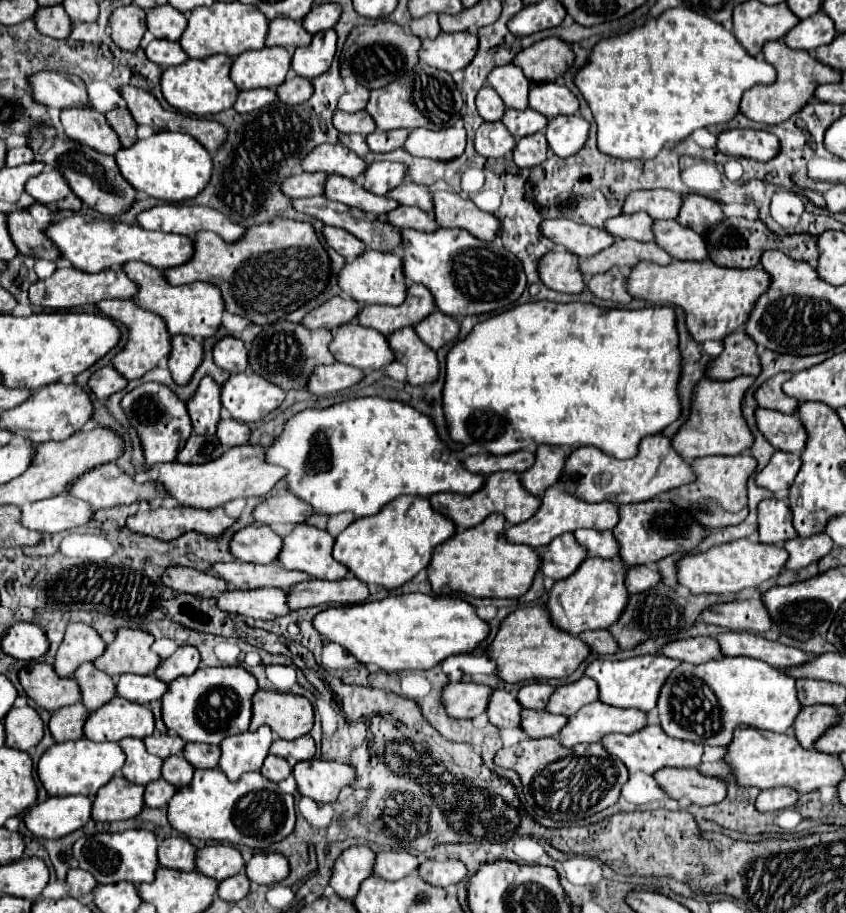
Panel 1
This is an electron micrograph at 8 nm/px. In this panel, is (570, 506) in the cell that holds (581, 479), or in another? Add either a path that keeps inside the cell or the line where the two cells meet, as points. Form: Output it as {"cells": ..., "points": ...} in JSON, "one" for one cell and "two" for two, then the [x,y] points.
{"cells":"two","points":[[557,484],[562,491],[578,499],[582,498],[590,503],[607,501],[619,506]]}

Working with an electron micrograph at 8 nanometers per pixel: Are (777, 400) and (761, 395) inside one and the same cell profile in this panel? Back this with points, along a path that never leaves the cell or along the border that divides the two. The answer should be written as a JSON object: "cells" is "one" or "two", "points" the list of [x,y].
{"cells":"one","points":[[769,400]]}

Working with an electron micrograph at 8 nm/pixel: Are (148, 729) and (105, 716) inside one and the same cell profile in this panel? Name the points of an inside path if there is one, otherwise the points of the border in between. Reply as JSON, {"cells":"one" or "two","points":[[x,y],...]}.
{"cells":"one","points":[[124,717]]}

